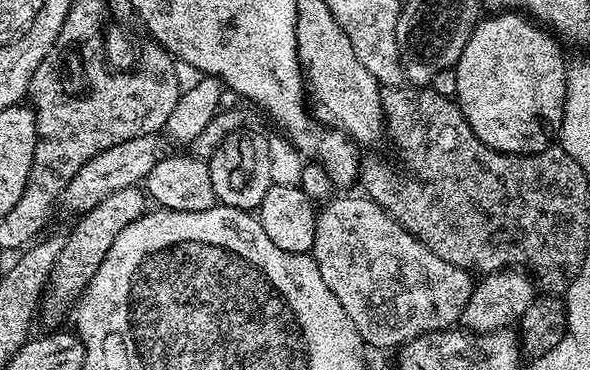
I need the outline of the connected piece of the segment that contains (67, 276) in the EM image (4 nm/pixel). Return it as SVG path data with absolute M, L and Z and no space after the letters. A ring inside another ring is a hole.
M143 187L123 188L110 198L102 198L98 206L94 206L90 211L83 213L80 220L73 228L70 228L66 238L66 246L62 246L62 254L58 254L56 265L52 267L52 273L48 275L48 284L40 297L40 307L38 309L39 323L45 324L45 329L56 330L61 327L64 319L69 319L74 305L84 293L84 287L94 278L98 266L106 258L110 246L114 246L114 238L130 226L139 216L143 216L149 211L150 200Z

